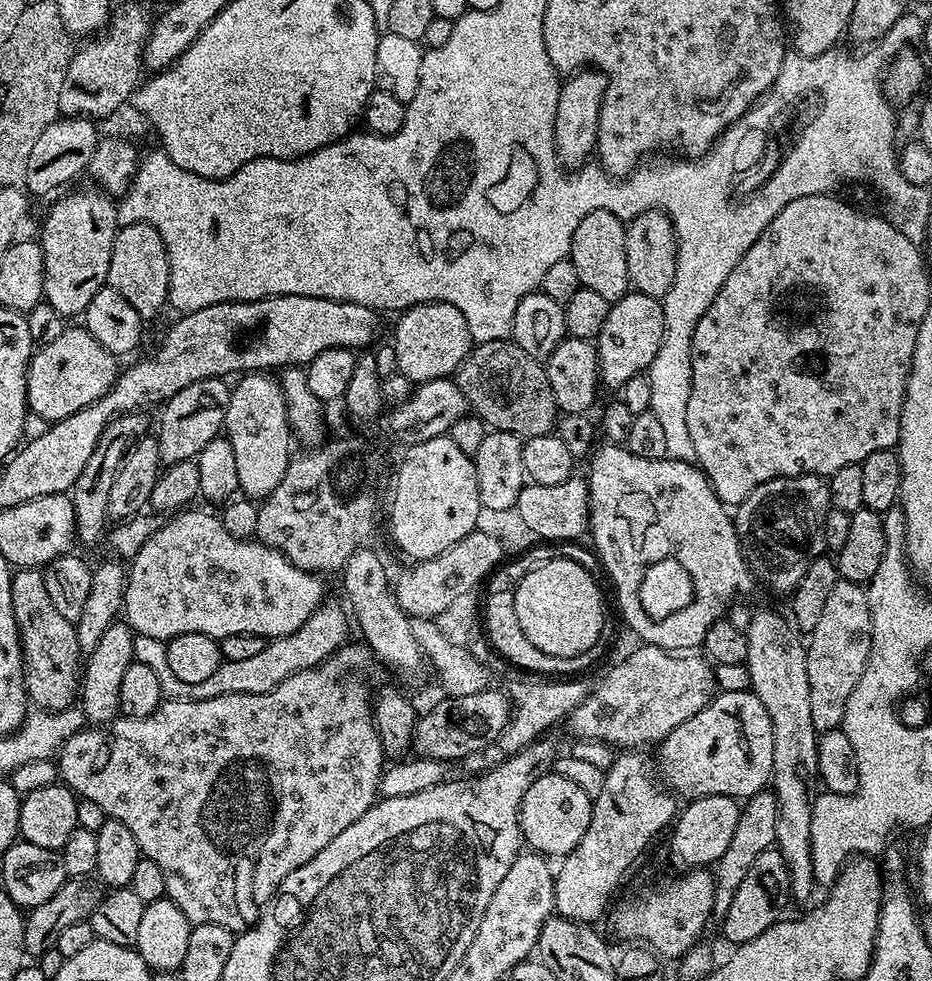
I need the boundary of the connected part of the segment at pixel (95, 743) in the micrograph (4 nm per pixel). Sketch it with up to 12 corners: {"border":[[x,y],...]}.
{"border":[[345,643],[58,753],[191,924],[241,931],[386,767]]}

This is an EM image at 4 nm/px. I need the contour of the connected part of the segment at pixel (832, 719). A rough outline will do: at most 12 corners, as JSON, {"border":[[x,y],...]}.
{"border":[[837,579],[807,637],[810,718],[841,727],[870,658],[865,585]]}

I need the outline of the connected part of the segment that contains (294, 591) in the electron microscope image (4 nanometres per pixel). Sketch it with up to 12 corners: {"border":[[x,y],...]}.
{"border":[[181,510],[132,557],[133,633],[289,636],[315,572]]}

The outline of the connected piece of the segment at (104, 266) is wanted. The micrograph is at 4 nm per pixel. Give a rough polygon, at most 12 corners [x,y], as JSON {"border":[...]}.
{"border":[[61,195],[38,233],[44,300],[83,314],[108,282],[118,208]]}

